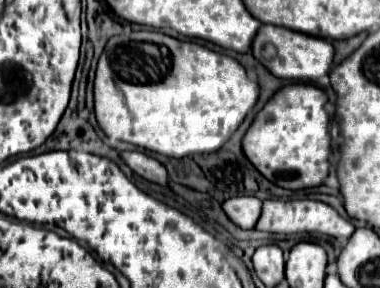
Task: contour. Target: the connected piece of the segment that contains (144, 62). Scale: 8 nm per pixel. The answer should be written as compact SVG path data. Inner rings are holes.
M139 30L113 36L97 64L95 76L95 116L101 130L121 142L165 154L169 158L185 158L193 154L217 152L241 126L245 116L259 100L259 84L249 80L245 68L231 56L209 50L195 42L171 38L155 30Z

